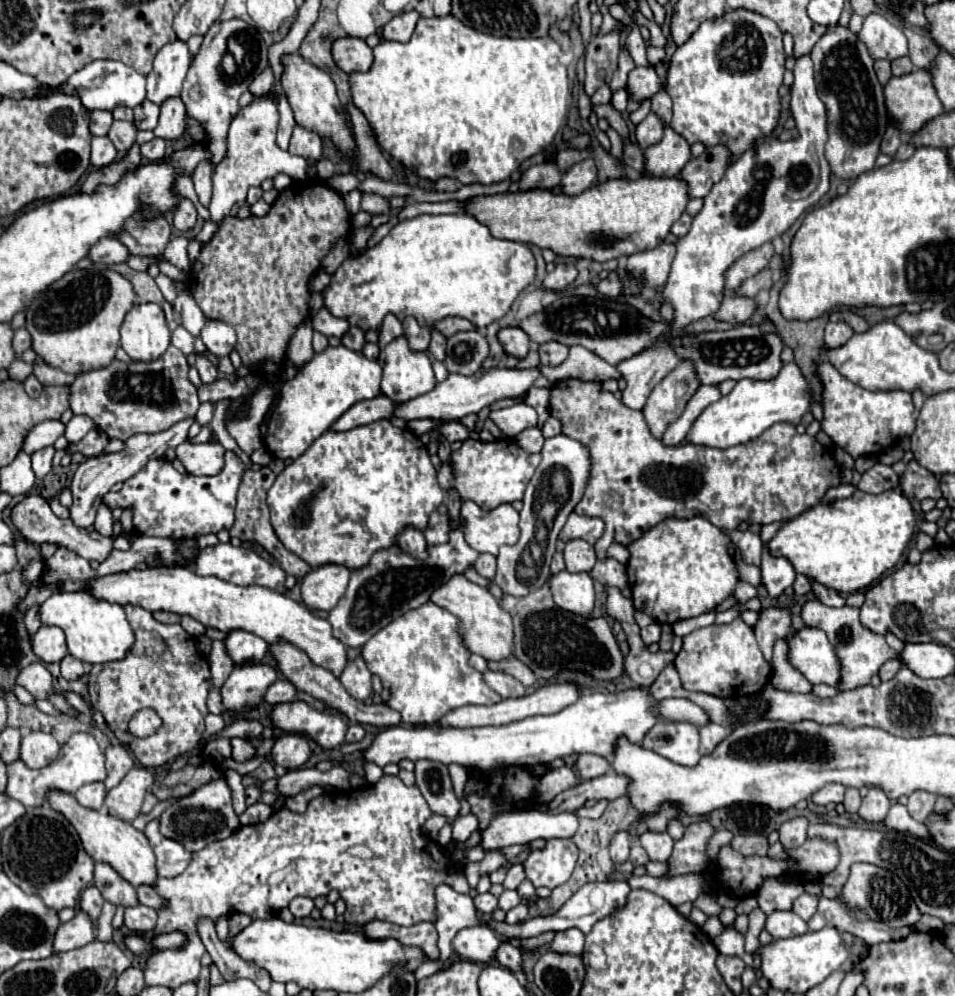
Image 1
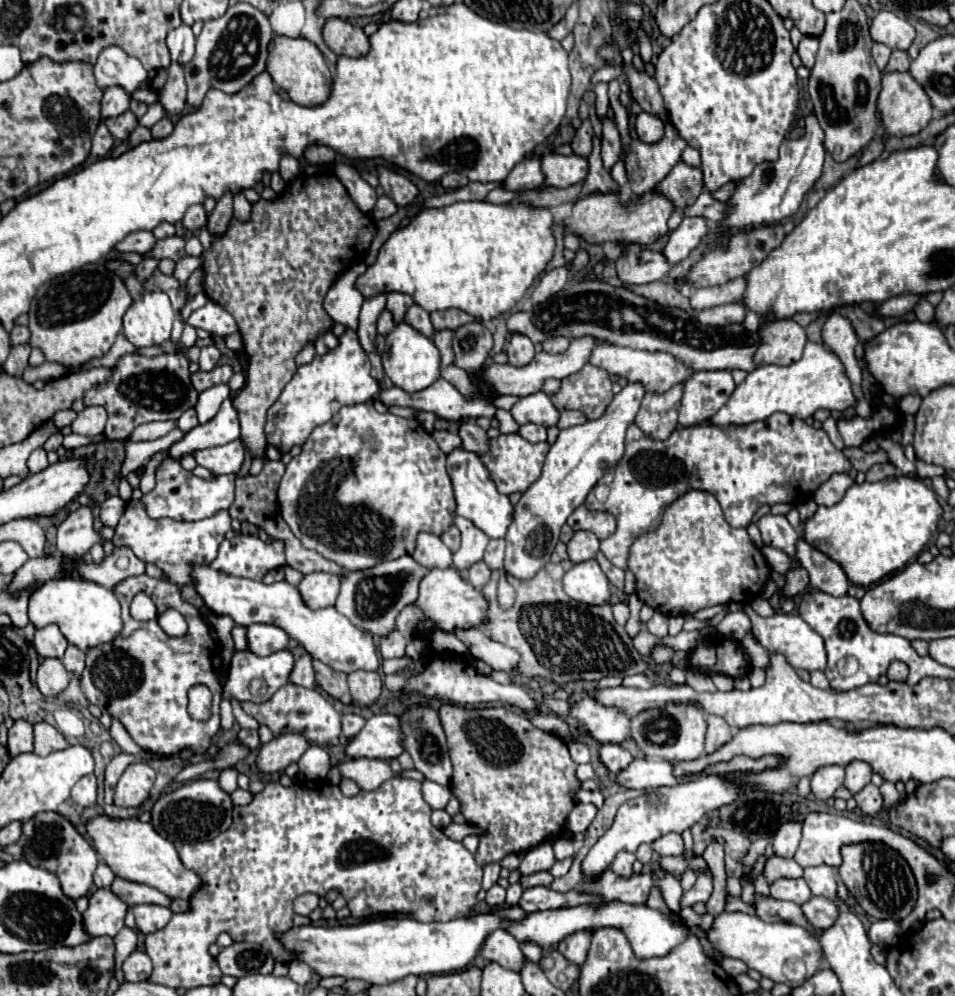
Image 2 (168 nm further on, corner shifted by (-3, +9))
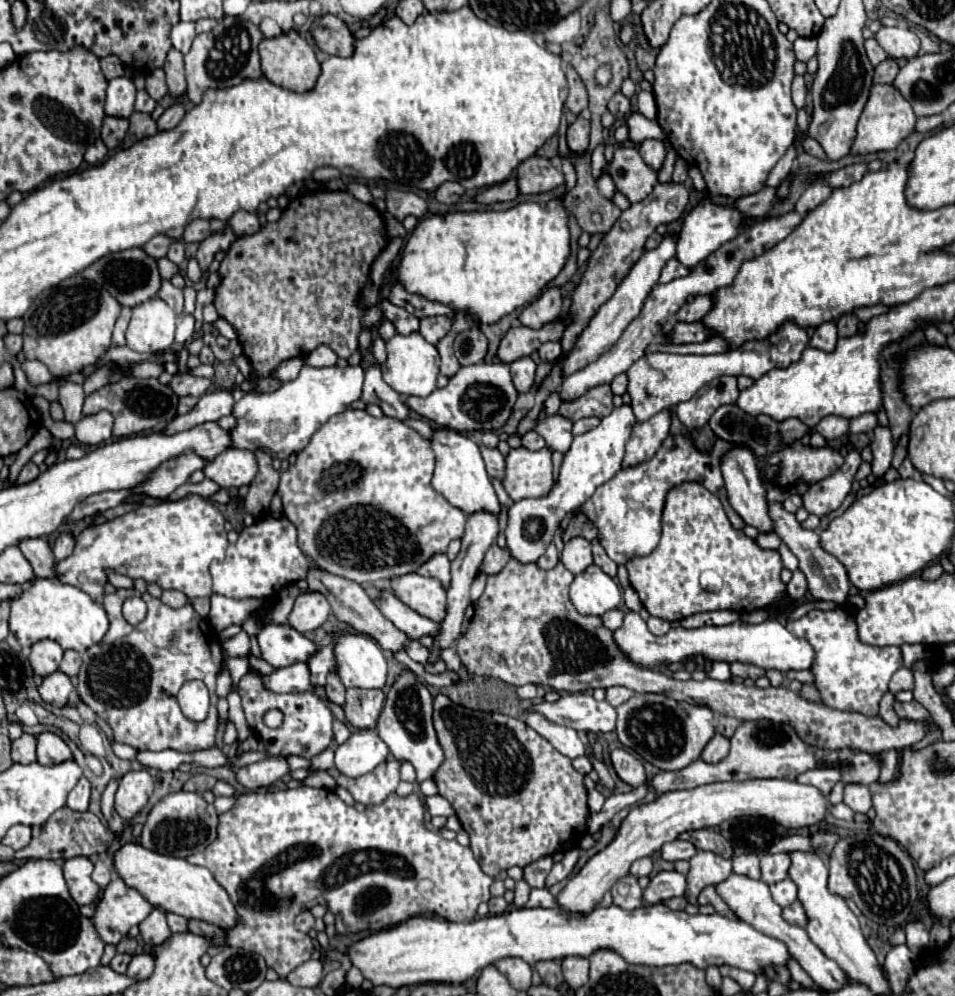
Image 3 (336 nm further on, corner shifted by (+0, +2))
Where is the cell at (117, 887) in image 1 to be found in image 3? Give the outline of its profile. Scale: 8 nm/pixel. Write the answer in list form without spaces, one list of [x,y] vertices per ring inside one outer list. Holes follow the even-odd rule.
[[[167,914],[167,922],[169,922],[169,928],[173,930],[173,932],[189,932],[189,928],[187,928],[187,918],[183,918],[183,916],[177,916],[177,914]]]

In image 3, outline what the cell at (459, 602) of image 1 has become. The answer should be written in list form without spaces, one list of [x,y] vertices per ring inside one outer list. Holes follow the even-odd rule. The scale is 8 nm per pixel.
[[[405,574],[391,580],[391,590],[395,596],[433,622],[441,622],[445,618],[445,590],[441,588],[439,580],[423,578],[419,574]]]

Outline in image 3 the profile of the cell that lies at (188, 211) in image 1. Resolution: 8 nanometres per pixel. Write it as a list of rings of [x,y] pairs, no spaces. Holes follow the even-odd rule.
[[[193,220],[183,234],[183,242],[203,242],[211,236],[211,228],[207,220]]]

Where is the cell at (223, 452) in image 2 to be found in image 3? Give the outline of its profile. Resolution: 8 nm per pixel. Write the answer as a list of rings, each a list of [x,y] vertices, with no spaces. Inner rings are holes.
[[[229,448],[213,462],[209,462],[203,472],[207,478],[217,482],[221,488],[241,488],[251,484],[257,474],[257,456],[251,450]]]

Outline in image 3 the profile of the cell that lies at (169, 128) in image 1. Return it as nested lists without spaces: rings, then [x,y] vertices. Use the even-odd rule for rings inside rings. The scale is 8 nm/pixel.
[[[171,48],[167,52],[167,60],[163,66],[165,74],[167,74],[167,86],[169,86],[169,94],[171,96],[181,96],[187,90],[187,82],[185,82],[185,70],[183,70],[183,54],[177,52],[175,48]]]

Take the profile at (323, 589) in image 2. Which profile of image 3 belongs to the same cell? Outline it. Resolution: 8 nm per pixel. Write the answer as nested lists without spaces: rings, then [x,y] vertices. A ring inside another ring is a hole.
[[[319,592],[301,594],[295,600],[295,606],[289,614],[287,624],[291,628],[295,628],[297,632],[311,632],[311,630],[317,630],[319,626],[323,626],[323,622],[327,620],[329,614],[331,614],[331,606],[323,594],[319,594]]]

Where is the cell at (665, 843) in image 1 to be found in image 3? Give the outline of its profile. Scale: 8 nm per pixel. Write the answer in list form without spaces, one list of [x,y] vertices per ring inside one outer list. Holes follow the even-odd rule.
[[[673,840],[673,842],[667,842],[663,848],[661,848],[661,856],[669,862],[677,862],[677,860],[691,860],[695,856],[697,848],[687,842],[687,840]]]

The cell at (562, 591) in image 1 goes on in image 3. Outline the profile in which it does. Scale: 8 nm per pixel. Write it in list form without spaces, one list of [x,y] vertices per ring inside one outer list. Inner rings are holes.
[[[595,564],[575,576],[569,594],[577,612],[591,616],[603,616],[605,612],[619,608],[623,600],[617,580],[607,576]]]

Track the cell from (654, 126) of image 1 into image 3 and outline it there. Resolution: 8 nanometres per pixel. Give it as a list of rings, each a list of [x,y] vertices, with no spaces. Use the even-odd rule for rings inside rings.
[[[645,140],[639,146],[639,152],[641,152],[645,164],[649,164],[649,168],[657,168],[657,170],[663,166],[663,160],[667,156],[667,148],[665,148],[663,140]]]

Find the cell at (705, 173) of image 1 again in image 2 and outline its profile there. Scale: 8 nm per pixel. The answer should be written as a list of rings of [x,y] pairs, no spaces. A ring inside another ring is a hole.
[[[678,161],[674,169],[666,175],[664,181],[658,183],[656,187],[662,195],[672,199],[672,203],[682,209],[686,205],[692,205],[696,197],[704,191],[704,181],[702,181],[702,169],[700,167],[690,167],[684,161]]]

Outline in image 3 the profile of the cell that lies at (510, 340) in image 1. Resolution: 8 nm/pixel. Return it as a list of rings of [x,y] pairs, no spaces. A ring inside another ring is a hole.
[[[519,358],[519,360],[511,362],[509,368],[511,368],[511,376],[513,376],[513,384],[515,384],[517,392],[529,392],[535,384],[537,364],[531,358]]]

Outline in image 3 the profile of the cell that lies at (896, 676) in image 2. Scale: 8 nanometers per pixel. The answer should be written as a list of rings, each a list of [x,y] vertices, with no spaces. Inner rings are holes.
[[[899,668],[899,670],[893,674],[891,682],[889,682],[891,694],[895,694],[895,692],[899,692],[899,690],[913,690],[913,686],[915,686],[915,680],[913,680],[913,672],[911,672],[909,668]]]

